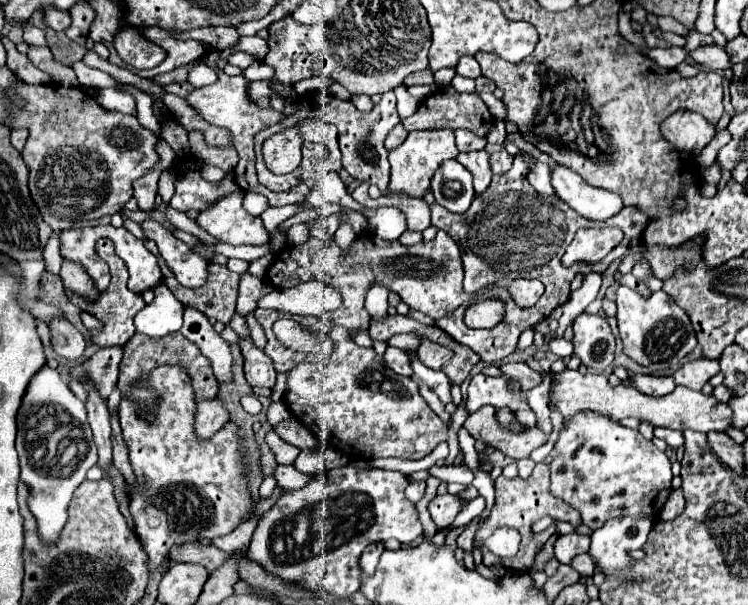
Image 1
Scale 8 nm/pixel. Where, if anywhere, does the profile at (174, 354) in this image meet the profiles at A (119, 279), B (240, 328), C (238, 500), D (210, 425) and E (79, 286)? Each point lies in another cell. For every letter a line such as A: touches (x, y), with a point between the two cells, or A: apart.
A: touches (129, 339)
B: apart
C: touches (185, 371)
D: touches (207, 399)
E: apart

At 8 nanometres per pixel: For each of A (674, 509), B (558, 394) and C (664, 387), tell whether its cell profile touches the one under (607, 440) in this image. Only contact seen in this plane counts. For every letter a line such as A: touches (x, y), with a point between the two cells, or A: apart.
A: touches (664, 503)
B: touches (593, 413)
C: apart

